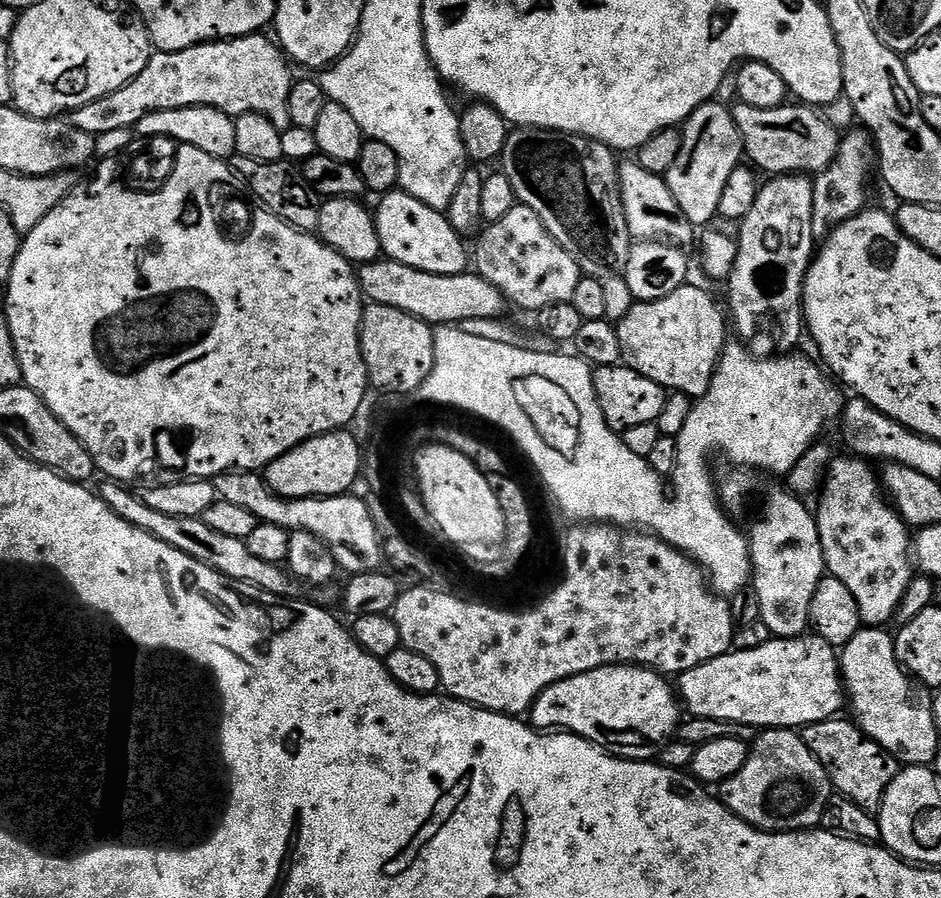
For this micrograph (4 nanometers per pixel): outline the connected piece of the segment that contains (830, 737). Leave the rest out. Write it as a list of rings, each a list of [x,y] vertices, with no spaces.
[[[833,718],[808,724],[802,729],[802,735],[814,758],[822,762],[822,770],[826,770],[833,789],[850,802],[862,806],[862,810],[879,813],[882,798],[890,782],[894,782],[896,777],[897,760],[889,752],[882,750],[878,742],[871,740],[848,718]]]

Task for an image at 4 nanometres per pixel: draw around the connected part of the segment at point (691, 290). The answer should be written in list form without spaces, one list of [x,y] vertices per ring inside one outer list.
[[[695,282],[683,284],[678,290],[674,290],[674,294],[666,294],[666,298],[633,303],[632,309],[616,324],[623,363],[638,374],[661,384],[666,390],[672,391],[673,388],[684,396],[692,396],[691,398],[705,396],[726,343],[726,316],[722,308],[721,312],[715,298]]]

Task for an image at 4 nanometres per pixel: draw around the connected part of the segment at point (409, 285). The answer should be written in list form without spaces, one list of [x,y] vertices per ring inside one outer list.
[[[381,258],[359,265],[358,279],[361,297],[368,304],[394,306],[394,310],[414,314],[414,318],[433,326],[459,326],[471,320],[499,321],[506,309],[504,295],[472,270],[453,276],[426,274],[426,270],[414,270],[414,266]]]

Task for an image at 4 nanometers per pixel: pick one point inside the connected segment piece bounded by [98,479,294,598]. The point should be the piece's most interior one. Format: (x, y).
(228, 556)

